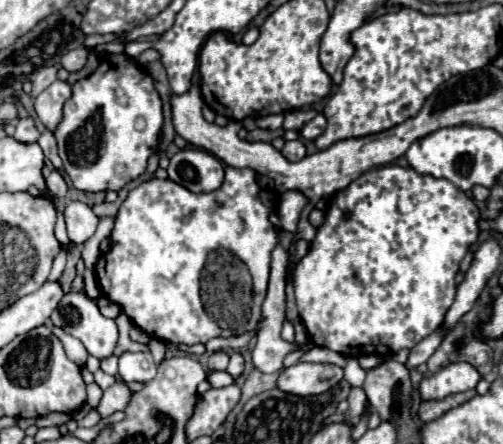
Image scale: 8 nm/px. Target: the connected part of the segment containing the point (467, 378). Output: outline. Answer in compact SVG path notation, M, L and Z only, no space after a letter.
M456 362L456 364L442 368L440 372L432 374L432 376L422 378L422 382L418 386L418 394L420 394L422 402L444 400L450 394L474 390L478 380L480 380L480 374L472 364Z

